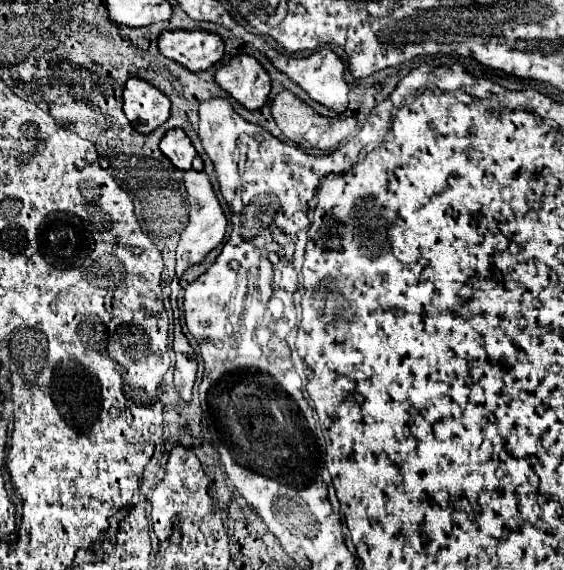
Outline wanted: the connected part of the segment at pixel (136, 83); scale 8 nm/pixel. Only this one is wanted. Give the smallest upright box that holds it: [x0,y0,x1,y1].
[124,80,170,134]

